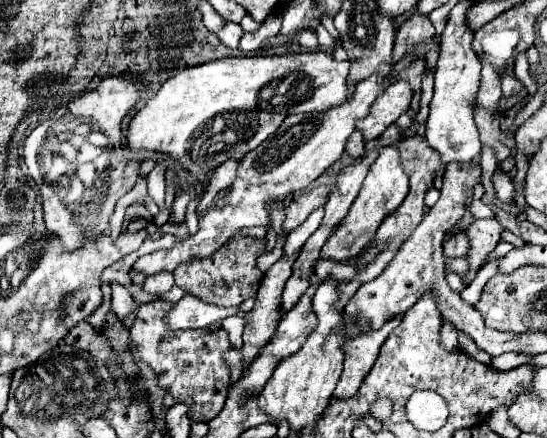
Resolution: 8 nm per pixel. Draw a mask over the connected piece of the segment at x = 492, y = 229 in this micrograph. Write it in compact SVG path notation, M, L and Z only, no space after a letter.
M476 219L468 229L468 239L470 239L470 251L468 251L468 259L470 259L470 273L468 279L464 281L464 285L470 285L470 281L474 279L476 271L484 265L486 255L490 251L494 251L494 247L500 241L500 233L502 233L502 225L496 219Z

